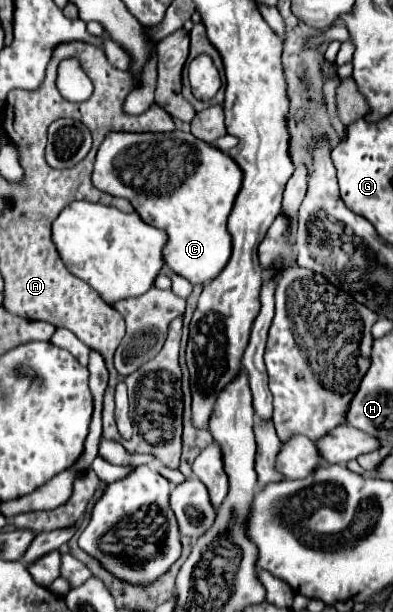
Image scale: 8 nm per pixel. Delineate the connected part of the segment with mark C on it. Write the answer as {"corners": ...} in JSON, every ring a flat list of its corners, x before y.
{"corners":[[111,131,97,151,91,179,97,189,125,197,145,223,167,233,163,261,177,275,197,285,215,279,227,265,231,255,227,217,243,175,219,149,183,131]]}

